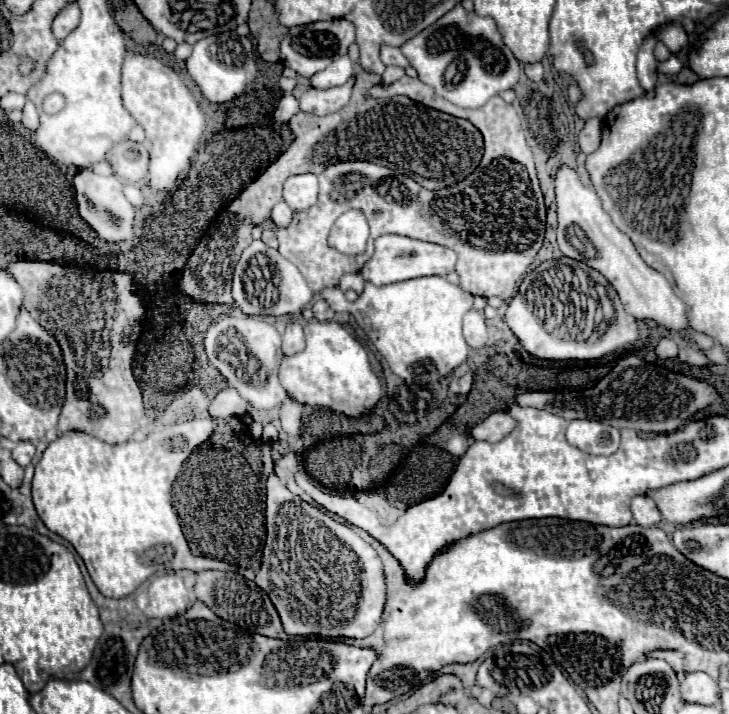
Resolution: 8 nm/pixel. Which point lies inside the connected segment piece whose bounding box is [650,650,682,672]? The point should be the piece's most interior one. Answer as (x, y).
(675, 658)

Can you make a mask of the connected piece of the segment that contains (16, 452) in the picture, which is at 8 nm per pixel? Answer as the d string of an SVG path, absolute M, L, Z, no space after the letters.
M18 442L16 448L12 450L12 456L20 466L28 466L34 458L34 452L36 452L36 448L32 442Z

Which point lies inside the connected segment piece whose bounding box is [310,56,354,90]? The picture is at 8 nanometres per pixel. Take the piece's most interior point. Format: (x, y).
(338, 72)

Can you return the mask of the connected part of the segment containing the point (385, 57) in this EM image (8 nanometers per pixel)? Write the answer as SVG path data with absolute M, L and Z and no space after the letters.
M382 44L380 46L380 58L386 66L400 66L400 68L406 68L408 66L408 60L406 56L400 52L400 48L396 46L388 46L388 44Z

